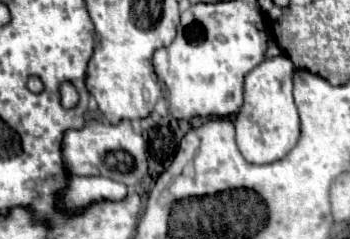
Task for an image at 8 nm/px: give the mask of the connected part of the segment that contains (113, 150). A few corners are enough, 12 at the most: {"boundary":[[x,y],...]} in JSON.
{"boundary":[[125,119],[63,137],[71,175],[127,187],[147,175],[147,145]]}

